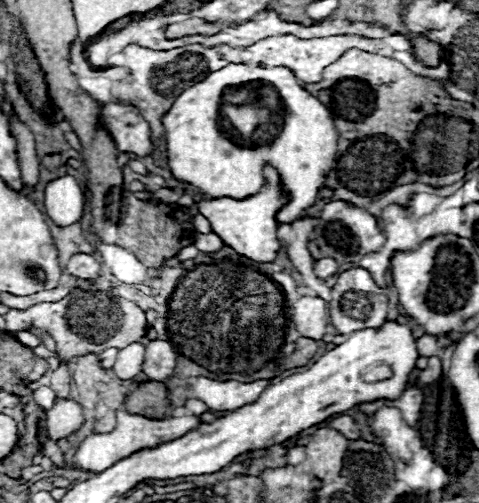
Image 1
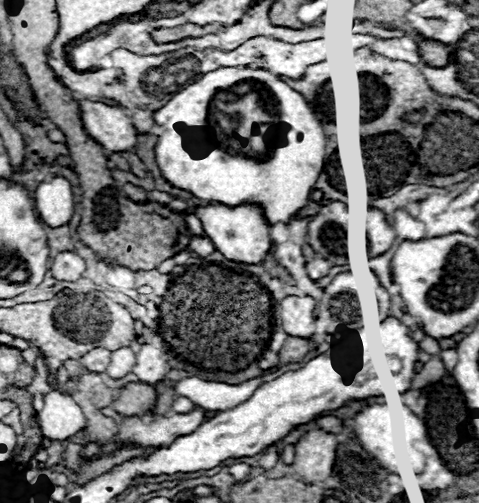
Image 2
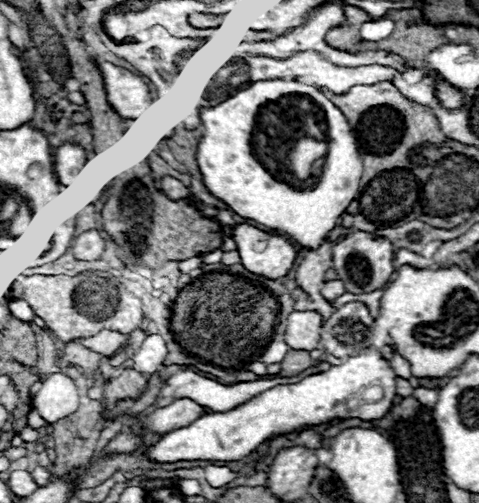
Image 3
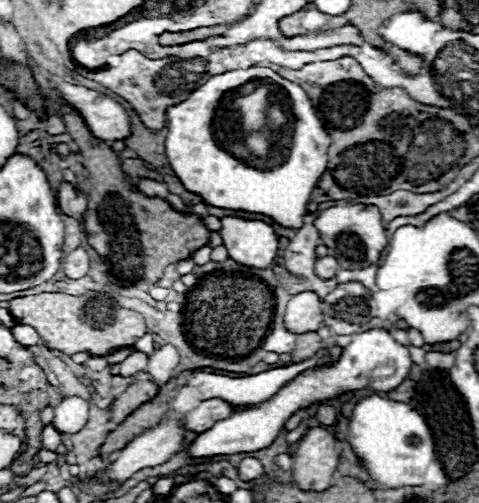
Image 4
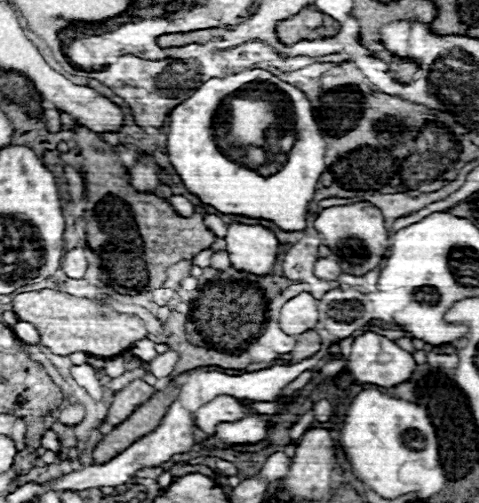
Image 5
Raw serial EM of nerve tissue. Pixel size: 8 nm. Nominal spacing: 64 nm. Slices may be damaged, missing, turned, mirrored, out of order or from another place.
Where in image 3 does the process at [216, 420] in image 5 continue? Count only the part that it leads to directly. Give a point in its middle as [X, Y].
[168, 419]

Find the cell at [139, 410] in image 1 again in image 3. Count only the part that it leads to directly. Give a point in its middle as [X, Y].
[131, 384]

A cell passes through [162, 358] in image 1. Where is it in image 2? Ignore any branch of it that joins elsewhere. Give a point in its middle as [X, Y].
[152, 365]

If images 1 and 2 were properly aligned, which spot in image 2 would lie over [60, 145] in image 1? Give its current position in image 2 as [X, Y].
[50, 147]

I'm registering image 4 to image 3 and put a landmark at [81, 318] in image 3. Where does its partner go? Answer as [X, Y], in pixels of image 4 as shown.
[83, 336]

